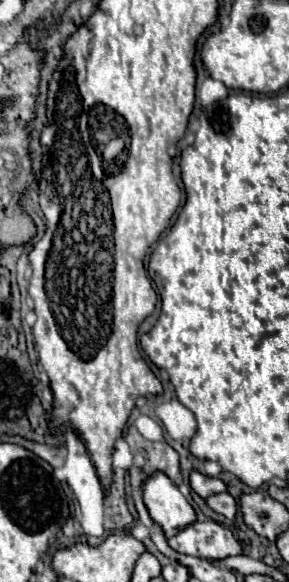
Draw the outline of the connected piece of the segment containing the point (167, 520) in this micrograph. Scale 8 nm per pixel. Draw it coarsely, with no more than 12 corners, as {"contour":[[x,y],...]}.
{"contour":[[164,472],[142,482],[142,500],[166,538],[196,520]]}

